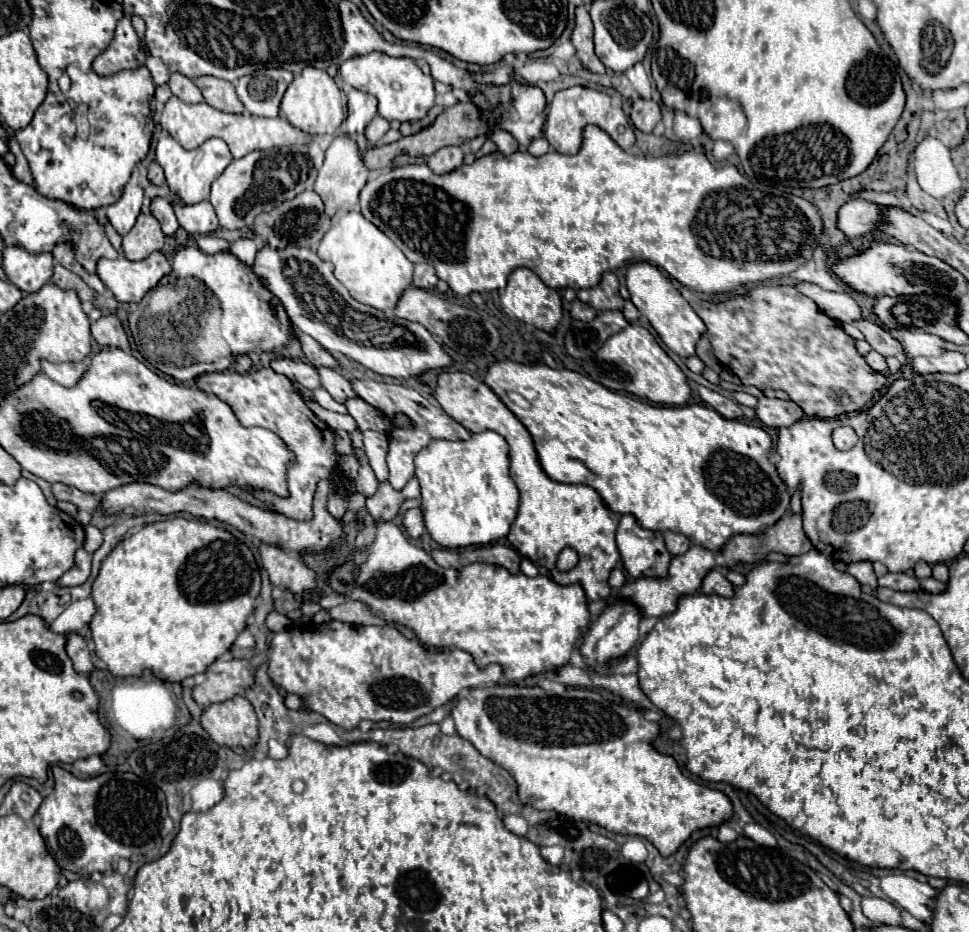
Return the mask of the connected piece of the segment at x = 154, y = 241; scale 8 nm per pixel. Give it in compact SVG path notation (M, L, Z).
M140 214L136 226L122 236L122 252L128 260L142 260L148 254L162 250L166 236L152 214Z

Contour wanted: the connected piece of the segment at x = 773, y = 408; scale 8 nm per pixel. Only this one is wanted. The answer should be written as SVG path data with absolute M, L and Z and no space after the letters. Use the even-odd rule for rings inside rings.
M760 398L756 414L768 428L788 428L804 418L804 412L792 400L776 398Z

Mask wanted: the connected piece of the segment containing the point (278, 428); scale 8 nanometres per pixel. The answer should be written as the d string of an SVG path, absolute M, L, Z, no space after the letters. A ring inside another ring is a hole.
M260 368L250 374L214 372L214 374L198 376L196 388L224 400L232 408L240 424L244 424L246 428L260 426L260 428L268 428L270 432L276 432L276 436L284 440L284 446L294 454L294 460L288 466L288 492L290 494L282 498L268 490L244 488L258 502L266 504L270 510L286 514L288 518L304 522L312 518L312 498L316 492L316 484L320 480L336 480L336 486L340 490L340 484L342 480L346 480L346 474L342 472L342 466L340 466L342 460L336 450L334 432L304 404L302 398L298 398L298 394L294 392L286 376L276 374L272 368Z

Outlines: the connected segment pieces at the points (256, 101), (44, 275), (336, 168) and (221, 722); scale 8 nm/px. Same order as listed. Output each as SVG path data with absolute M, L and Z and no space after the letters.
M262 68L250 76L242 76L236 84L236 94L250 114L276 118L290 82L292 72L284 68Z
M20 246L4 248L2 268L10 282L14 282L24 292L38 292L44 284L48 284L54 260L50 252L30 254Z
M338 134L332 144L326 150L326 160L318 172L314 192L324 200L324 214L328 218L334 218L340 210L350 210L358 202L358 194L364 188L368 180L368 168L362 162L362 154L358 152L358 146L352 138L346 134Z
M244 696L212 704L202 714L202 728L220 746L250 750L258 744L258 718Z

